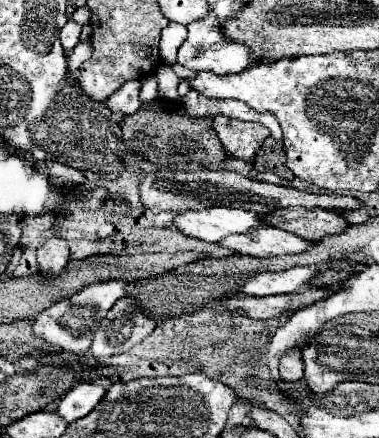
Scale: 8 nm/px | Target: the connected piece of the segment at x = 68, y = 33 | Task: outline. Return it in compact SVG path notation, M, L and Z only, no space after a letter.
M69 20L69 22L63 26L59 38L61 38L61 46L63 46L65 54L69 54L69 52L75 48L75 44L79 42L79 34L81 34L81 26L79 26L79 24L75 24L75 22Z

